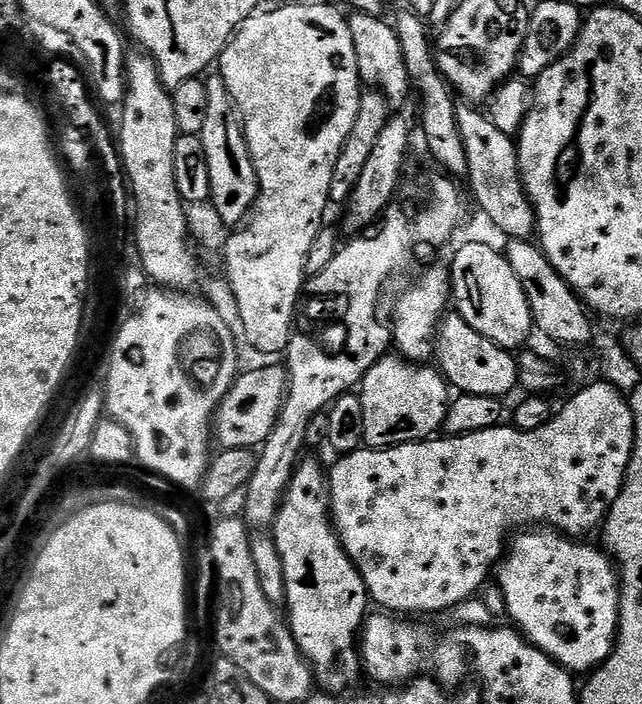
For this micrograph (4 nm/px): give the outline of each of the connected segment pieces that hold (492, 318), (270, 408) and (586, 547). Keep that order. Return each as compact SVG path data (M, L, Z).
M464 244L456 252L450 263L450 279L452 281L451 299L455 311L471 326L475 332L490 338L500 348L520 350L525 347L528 335L533 335L532 311L530 302L522 290L522 282L518 282L518 274L510 266L507 255L503 251L495 252L488 244Z
M268 362L265 368L252 368L249 372L241 371L230 390L222 398L220 407L216 409L214 417L214 440L220 443L221 449L230 450L256 450L267 442L267 436L274 430L276 420L284 406L285 396L288 392L288 370L283 363Z
M536 526L536 527L533 527L531 530L520 530L520 531L517 531L515 535L511 537L510 543L507 545L506 551L498 567L495 569L495 572L494 572L495 587L500 589L500 593L502 594L502 598L504 599L503 611L505 613L508 612L509 618L513 620L513 621L512 620L509 620L509 621L511 621L511 623L515 625L520 635L523 636L524 639L531 642L532 645L534 645L538 650L542 650L544 653L546 653L549 656L549 658L551 658L551 660L553 660L554 662L558 662L560 665L562 665L565 671L571 672L573 674L579 674L579 672L584 672L583 674L591 674L595 672L596 669L599 668L600 665L604 663L604 660L606 659L606 657L608 657L609 654L611 654L612 647L614 647L614 645L616 644L616 629L620 627L620 582L618 579L618 569L612 557L609 556L607 552L601 550L599 547L597 547L597 545L596 545L596 548L597 548L596 549L594 545L584 544L584 543L588 543L588 542L581 542L579 539L569 538L565 536L563 532L557 532L555 527L552 527L552 526Z

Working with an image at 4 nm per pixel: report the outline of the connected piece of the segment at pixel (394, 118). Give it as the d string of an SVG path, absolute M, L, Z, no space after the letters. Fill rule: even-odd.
M406 102L389 117L386 126L383 127L378 136L377 145L374 146L373 153L370 154L365 169L362 170L358 185L355 186L346 208L348 211L346 224L354 228L353 231L360 232L367 229L383 215L384 209L395 199L410 144L410 136L412 132L415 133L417 122L417 105Z

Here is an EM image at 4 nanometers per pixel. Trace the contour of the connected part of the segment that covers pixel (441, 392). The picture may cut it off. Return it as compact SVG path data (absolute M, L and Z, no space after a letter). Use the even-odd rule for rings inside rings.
M396 354L385 355L383 360L370 366L358 385L367 447L381 449L416 444L441 431L450 403L450 385L435 367L428 367L432 366L424 362L409 362Z

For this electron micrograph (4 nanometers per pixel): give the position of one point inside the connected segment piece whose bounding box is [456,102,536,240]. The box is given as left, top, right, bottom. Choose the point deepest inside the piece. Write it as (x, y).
(493, 165)

